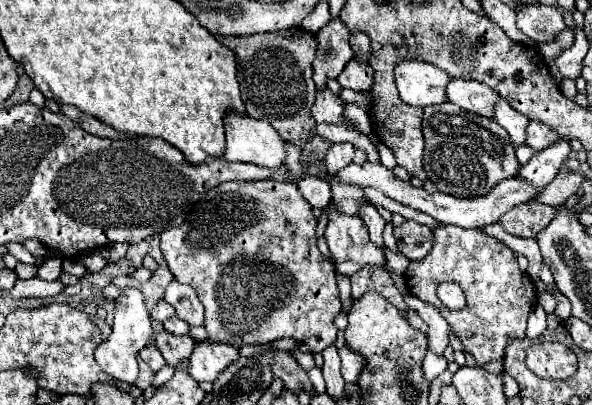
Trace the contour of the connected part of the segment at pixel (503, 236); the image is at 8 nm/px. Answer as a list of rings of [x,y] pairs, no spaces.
[[[490,224],[483,228],[490,236],[498,238],[501,242],[504,242],[512,251],[524,254],[528,259],[527,274],[532,278],[537,278],[540,273],[540,269],[543,264],[543,259],[540,253],[539,246],[533,238],[518,238],[513,236],[504,230],[499,224]]]

